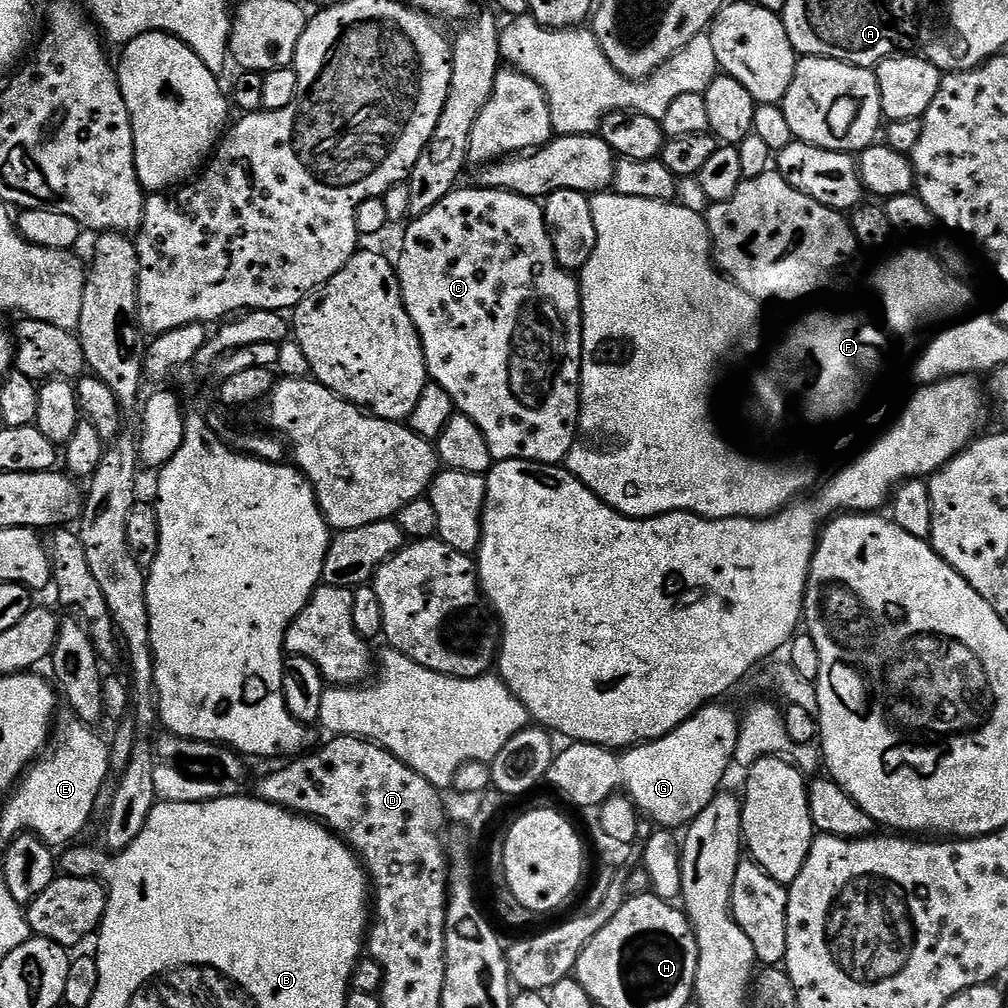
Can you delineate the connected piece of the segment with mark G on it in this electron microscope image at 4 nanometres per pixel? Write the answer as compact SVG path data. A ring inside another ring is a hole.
M713 702L699 708L696 713L682 726L670 730L657 740L650 740L647 744L637 744L623 750L599 748L596 744L569 743L565 752L555 753L552 765L546 777L547 783L553 784L566 799L580 808L599 809L617 794L623 794L632 801L637 813L649 816L656 824L664 828L680 828L692 823L710 806L710 802L721 791L720 783L728 772L728 767L733 767L732 755L738 746L740 733L740 720L728 708L723 708L723 703Z

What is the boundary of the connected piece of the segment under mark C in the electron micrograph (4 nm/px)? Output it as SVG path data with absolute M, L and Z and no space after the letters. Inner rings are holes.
M471 186L457 187L446 198L442 198L442 202L438 202L438 206L434 206L426 214L415 217L411 221L412 225L404 232L404 245L400 248L400 264L395 265L396 275L400 278L400 297L404 299L406 310L410 314L410 318L414 322L414 326L420 335L422 342L422 350L426 358L426 366L428 367L428 375L431 383L442 386L442 390L446 390L446 394L450 394L450 398L454 402L456 412L459 415L470 418L474 422L474 426L478 426L478 430L482 430L482 434L486 438L486 442L490 446L490 454L493 461L501 460L534 460L542 464L559 465L561 462L567 461L568 451L572 449L573 444L578 440L578 425L580 422L580 363L582 362L582 318L580 317L580 286L577 277L573 273L567 272L565 268L560 267L560 263L554 258L554 246L550 246L550 234L546 230L546 222L544 221L544 209L533 197L519 196L513 192L499 192L498 190L490 190L489 188L473 188Z

